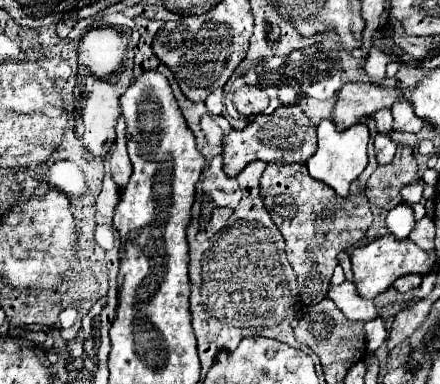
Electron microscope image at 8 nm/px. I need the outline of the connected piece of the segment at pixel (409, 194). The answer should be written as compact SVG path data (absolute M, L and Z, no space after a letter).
M418 179L402 189L402 199L408 203L418 203L422 199L422 191L424 191L424 181Z

